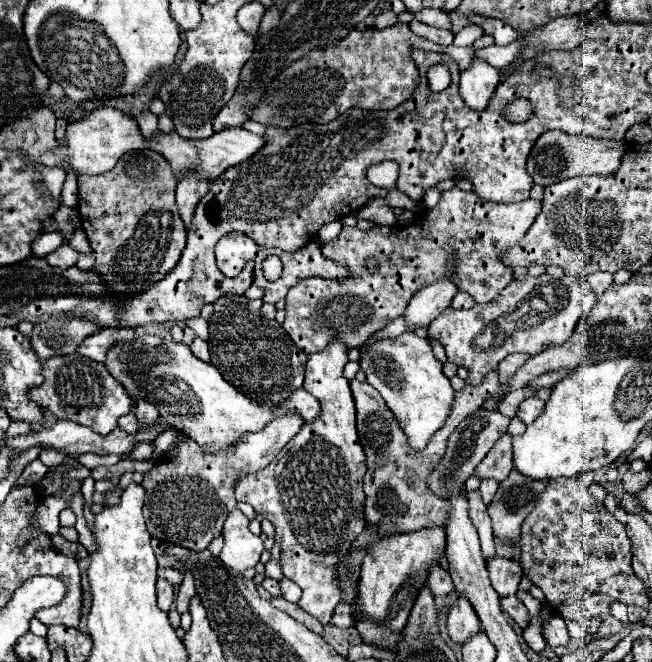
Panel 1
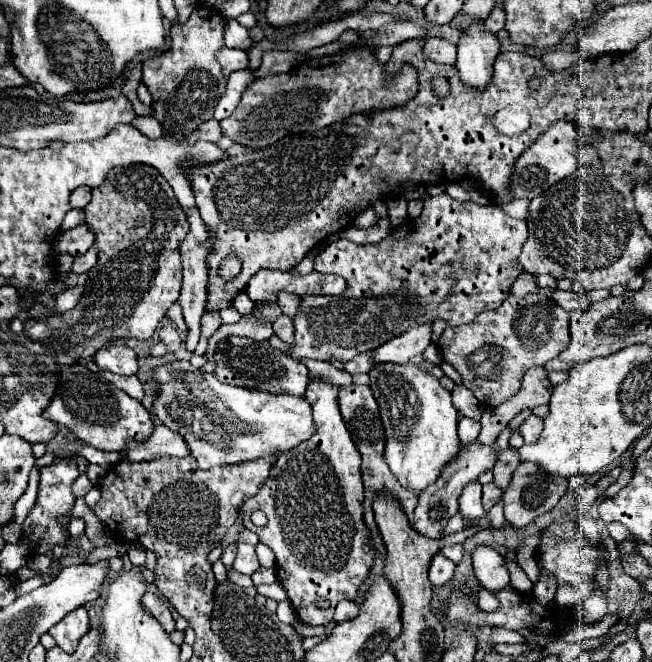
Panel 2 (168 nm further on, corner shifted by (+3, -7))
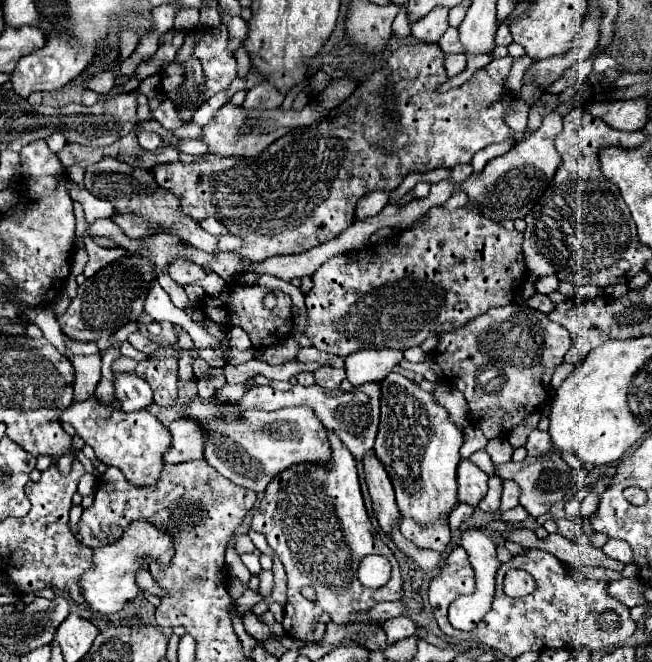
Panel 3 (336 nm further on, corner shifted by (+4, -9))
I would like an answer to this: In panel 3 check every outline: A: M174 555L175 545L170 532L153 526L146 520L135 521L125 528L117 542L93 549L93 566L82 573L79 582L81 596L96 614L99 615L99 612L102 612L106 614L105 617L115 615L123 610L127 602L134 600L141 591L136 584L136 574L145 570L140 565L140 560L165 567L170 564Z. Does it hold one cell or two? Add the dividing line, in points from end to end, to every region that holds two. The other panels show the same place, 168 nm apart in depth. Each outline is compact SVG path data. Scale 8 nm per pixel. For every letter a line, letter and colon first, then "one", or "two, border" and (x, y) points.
A: one

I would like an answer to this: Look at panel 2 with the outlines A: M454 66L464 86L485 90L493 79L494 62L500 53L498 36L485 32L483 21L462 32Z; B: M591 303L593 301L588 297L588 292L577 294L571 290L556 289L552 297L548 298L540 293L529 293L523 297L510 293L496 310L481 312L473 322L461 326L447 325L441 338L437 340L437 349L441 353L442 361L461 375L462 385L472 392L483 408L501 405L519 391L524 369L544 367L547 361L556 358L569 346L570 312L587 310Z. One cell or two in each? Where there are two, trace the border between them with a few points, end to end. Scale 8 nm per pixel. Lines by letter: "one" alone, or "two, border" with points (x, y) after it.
A: one
B: two, border (552, 297), (560, 305), (569, 313)

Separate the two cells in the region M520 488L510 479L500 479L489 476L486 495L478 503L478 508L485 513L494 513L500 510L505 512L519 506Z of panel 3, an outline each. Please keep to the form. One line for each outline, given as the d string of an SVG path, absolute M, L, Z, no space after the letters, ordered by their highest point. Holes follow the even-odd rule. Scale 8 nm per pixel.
M494 475L489 476L486 495L478 503L478 508L485 513L498 512L501 506L501 496L503 492L503 479Z
M503 479L503 492L499 510L505 512L519 506L520 488L516 482L510 479Z

